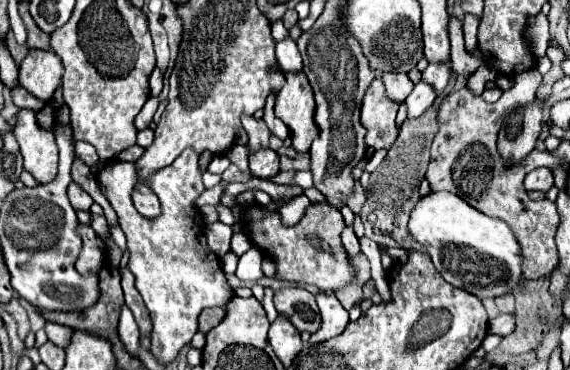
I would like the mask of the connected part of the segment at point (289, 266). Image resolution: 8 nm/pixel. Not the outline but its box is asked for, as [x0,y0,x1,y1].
[241,203,357,291]

